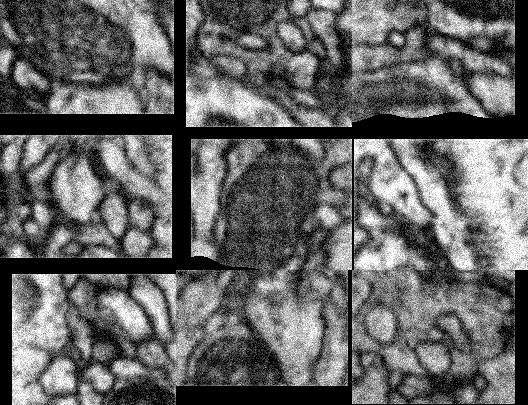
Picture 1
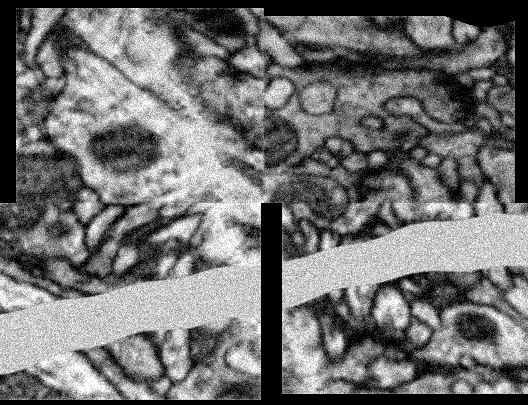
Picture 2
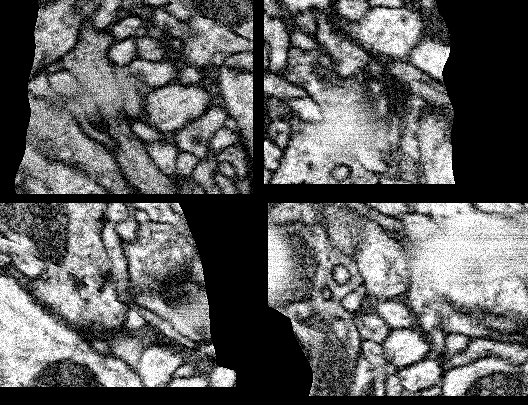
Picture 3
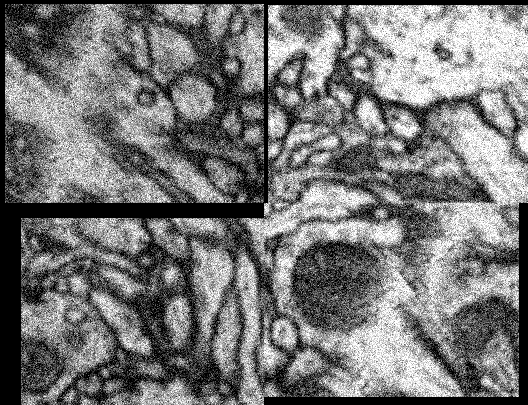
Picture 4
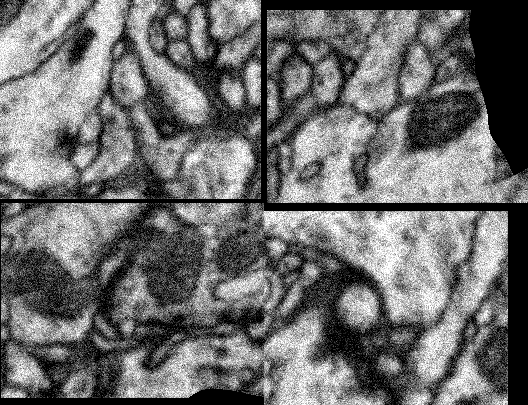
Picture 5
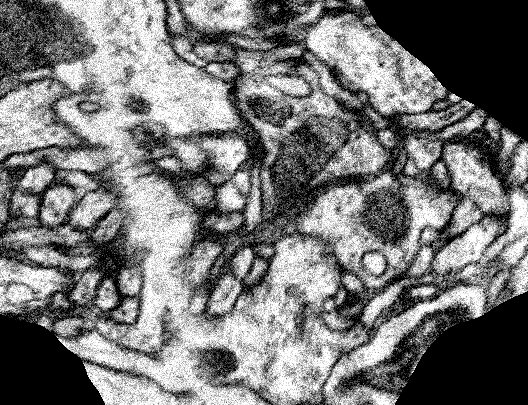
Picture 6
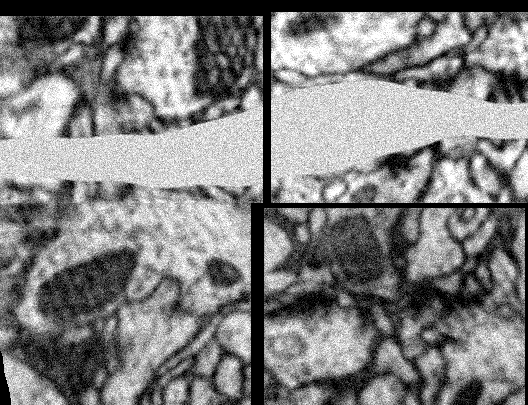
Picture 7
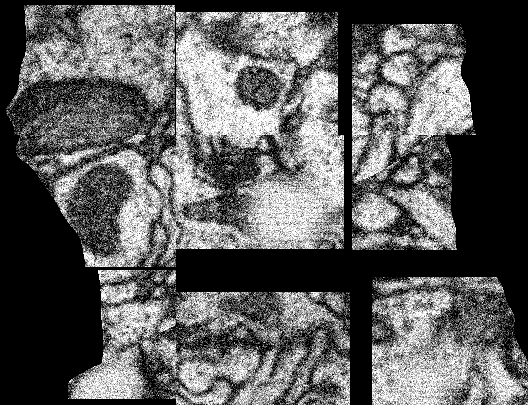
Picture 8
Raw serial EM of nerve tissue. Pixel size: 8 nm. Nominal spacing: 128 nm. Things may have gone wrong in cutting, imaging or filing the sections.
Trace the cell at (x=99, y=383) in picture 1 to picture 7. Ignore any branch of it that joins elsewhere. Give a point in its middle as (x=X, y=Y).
(x=176, y=393)

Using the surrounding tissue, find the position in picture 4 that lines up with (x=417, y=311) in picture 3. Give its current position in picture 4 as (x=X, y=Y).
(x=404, y=96)

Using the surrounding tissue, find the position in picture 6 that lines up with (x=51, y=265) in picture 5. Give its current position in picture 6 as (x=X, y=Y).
(x=359, y=210)

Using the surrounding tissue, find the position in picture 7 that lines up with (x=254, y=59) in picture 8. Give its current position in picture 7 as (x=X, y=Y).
(x=200, y=271)

